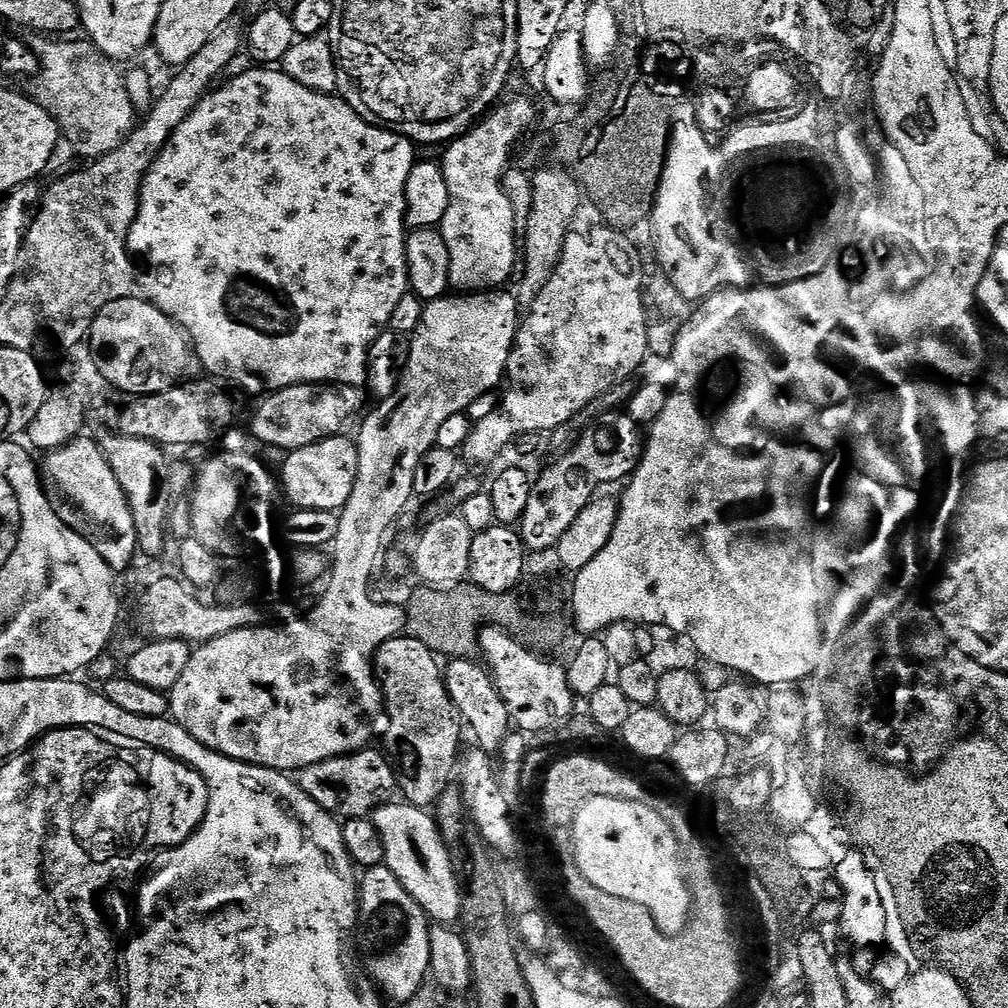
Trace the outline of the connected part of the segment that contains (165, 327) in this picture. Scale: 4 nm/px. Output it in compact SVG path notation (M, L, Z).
M136 294L102 306L100 313L92 319L90 345L100 359L109 385L129 392L127 395L132 398L177 387L189 375L188 367L194 353L194 345L183 327L151 300L139 300Z

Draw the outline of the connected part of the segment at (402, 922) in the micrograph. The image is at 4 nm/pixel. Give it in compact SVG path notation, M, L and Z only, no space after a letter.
M387 866L367 869L358 888L358 920L372 943L368 972L385 997L407 1002L422 986L430 965L430 917Z

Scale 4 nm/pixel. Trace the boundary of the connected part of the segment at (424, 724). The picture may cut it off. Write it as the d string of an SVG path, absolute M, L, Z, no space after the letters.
M401 634L392 636L376 650L374 668L386 689L386 700L388 696L388 716L392 719L389 734L396 740L405 740L416 751L416 777L404 788L407 803L435 805L453 783L462 751L460 712L444 684L441 661L425 644L413 636Z

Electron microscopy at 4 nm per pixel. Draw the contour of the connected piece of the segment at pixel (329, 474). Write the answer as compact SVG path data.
M348 434L331 436L322 442L314 442L310 446L302 446L298 450L287 453L284 459L284 480L282 476L282 488L288 491L290 499L296 503L297 509L309 508L310 510L326 510L339 513L346 506L350 494L354 494L354 482L358 478L358 446L355 439Z

